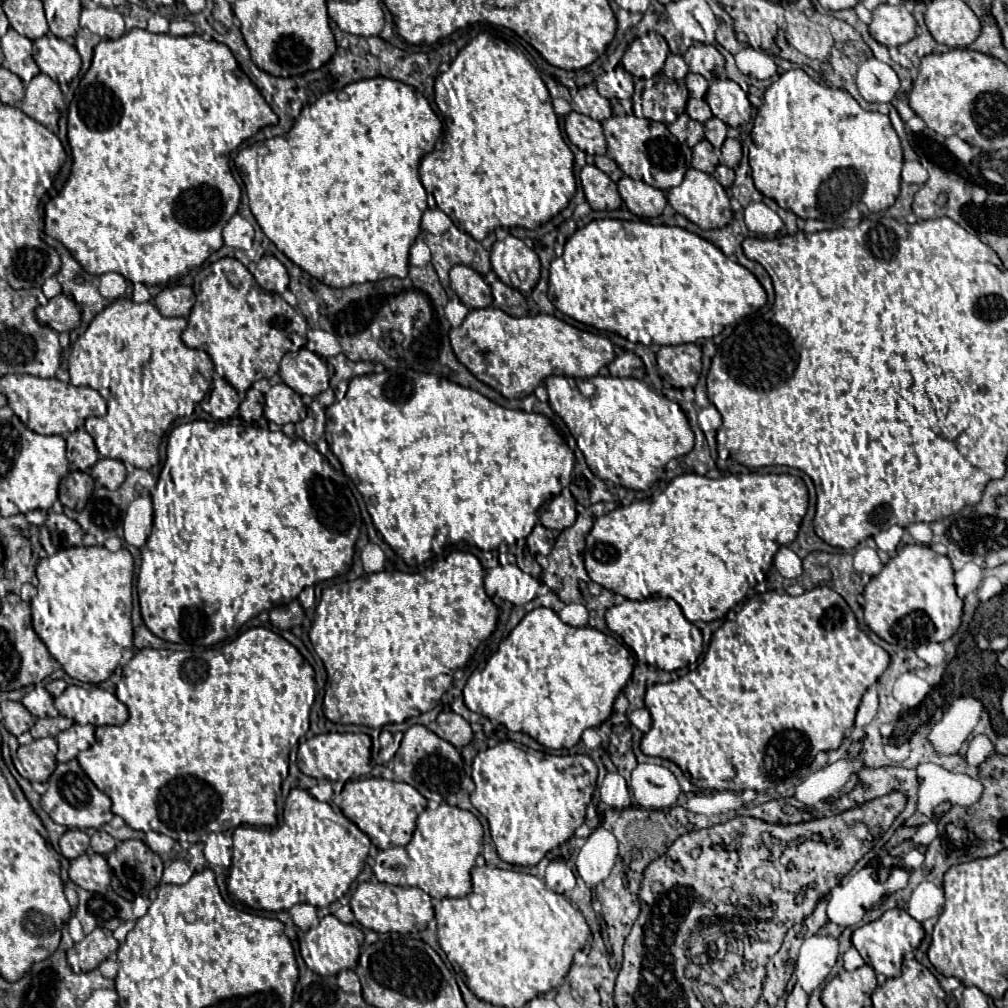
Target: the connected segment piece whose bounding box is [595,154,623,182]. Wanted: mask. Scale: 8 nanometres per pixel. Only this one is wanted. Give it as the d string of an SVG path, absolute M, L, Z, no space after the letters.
M605 154L605 156L595 156L595 166L599 168L599 170L603 170L613 182L617 182L621 176L623 176L623 172L619 170L619 166Z

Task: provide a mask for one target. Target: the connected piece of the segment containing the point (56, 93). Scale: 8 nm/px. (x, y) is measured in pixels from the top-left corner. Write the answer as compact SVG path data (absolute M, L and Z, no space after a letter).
M37 74L27 84L27 94L21 102L21 110L29 118L37 120L39 124L45 124L47 128L55 128L61 112L65 109L66 104L59 84L47 74Z

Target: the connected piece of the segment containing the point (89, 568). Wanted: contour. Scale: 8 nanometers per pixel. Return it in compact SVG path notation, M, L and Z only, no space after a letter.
M77 546L48 555L37 564L39 594L31 600L33 608L33 628L39 638L49 648L51 656L63 666L63 670L87 684L99 684L107 680L113 670L119 666L123 650L133 646L133 628L131 628L131 588L133 588L133 558L121 548L109 552L103 546Z

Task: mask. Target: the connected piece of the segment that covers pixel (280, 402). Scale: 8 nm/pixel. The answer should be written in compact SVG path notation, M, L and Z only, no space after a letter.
M285 384L271 386L271 390L265 394L263 410L265 418L277 426L283 426L287 422L297 424L306 414L306 406L303 406L301 396Z

